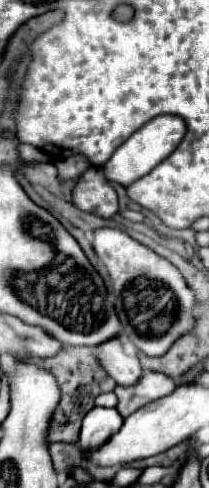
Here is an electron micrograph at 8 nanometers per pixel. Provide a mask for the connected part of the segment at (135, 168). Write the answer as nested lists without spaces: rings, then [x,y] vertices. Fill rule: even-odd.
[[[157,116],[157,118],[149,120],[145,126],[141,126],[135,134],[131,134],[131,138],[127,138],[113,152],[111,160],[103,166],[105,178],[109,182],[117,182],[121,186],[129,186],[137,178],[141,178],[147,172],[151,172],[161,160],[165,160],[181,144],[185,132],[187,132],[187,126],[183,126],[183,120],[179,116]],[[169,118],[171,118],[171,122],[169,122]]]

